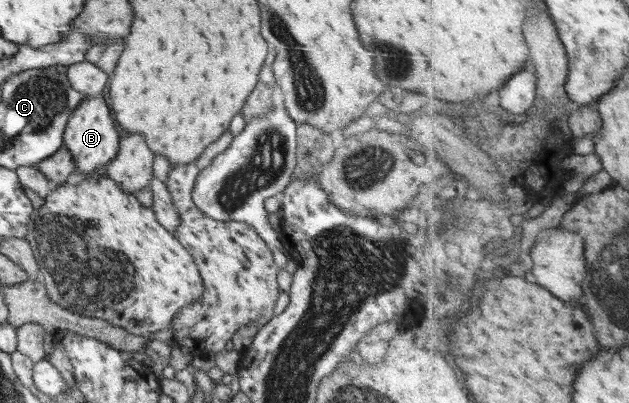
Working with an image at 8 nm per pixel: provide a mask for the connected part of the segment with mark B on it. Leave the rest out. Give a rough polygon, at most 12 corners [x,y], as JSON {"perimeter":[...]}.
{"perimeter":[[102,97],[69,113],[62,145],[84,176],[117,155],[120,130]]}

